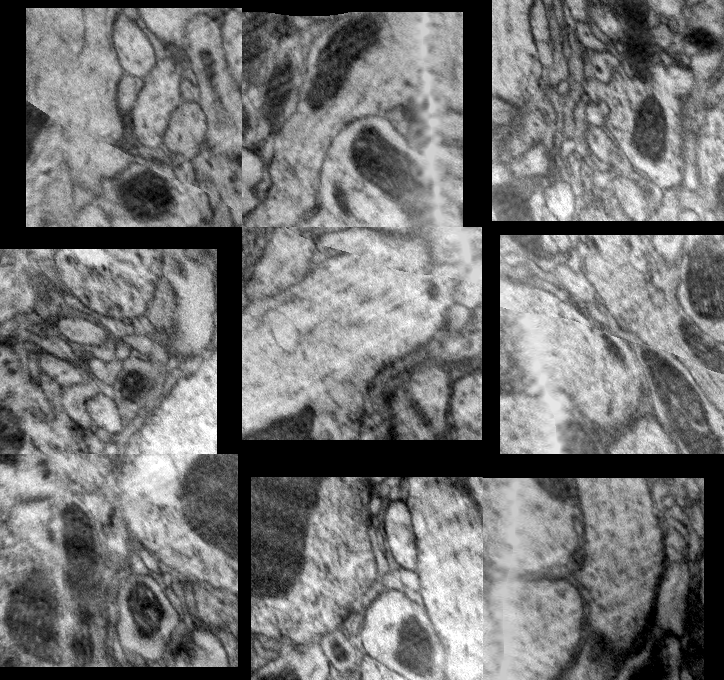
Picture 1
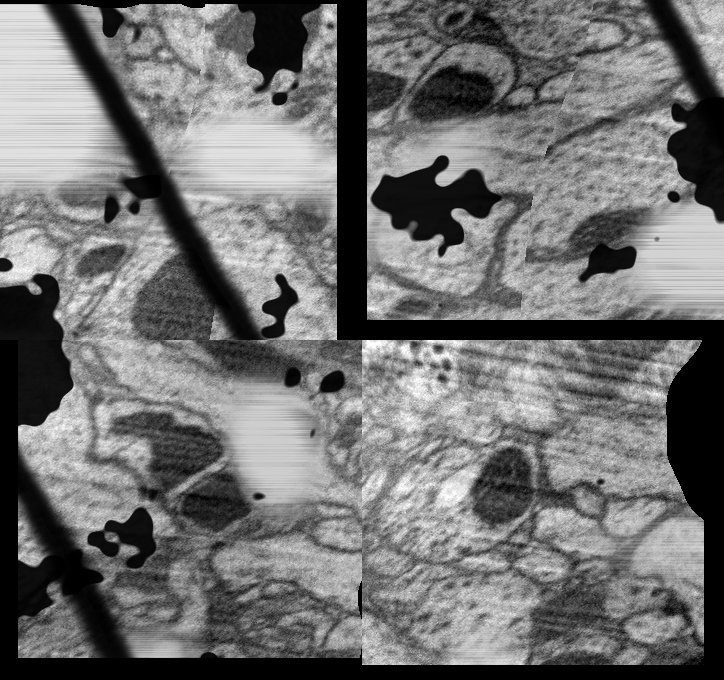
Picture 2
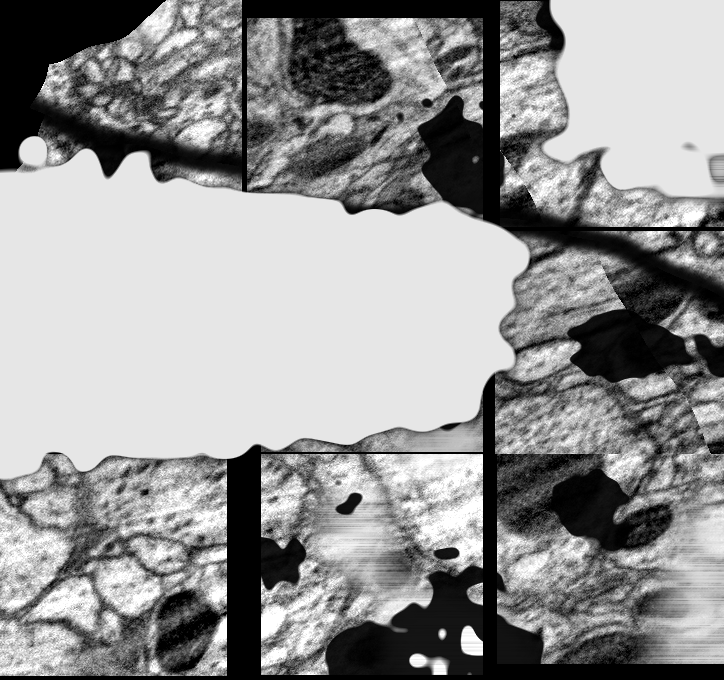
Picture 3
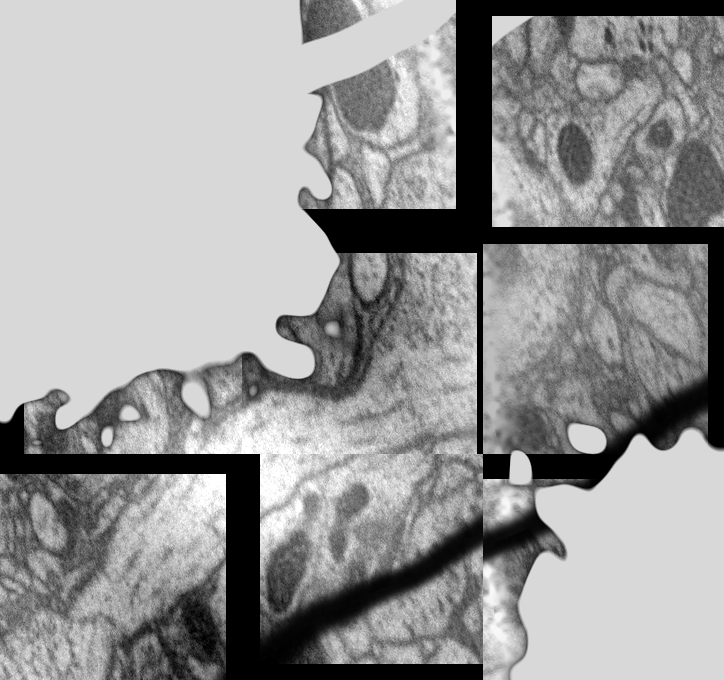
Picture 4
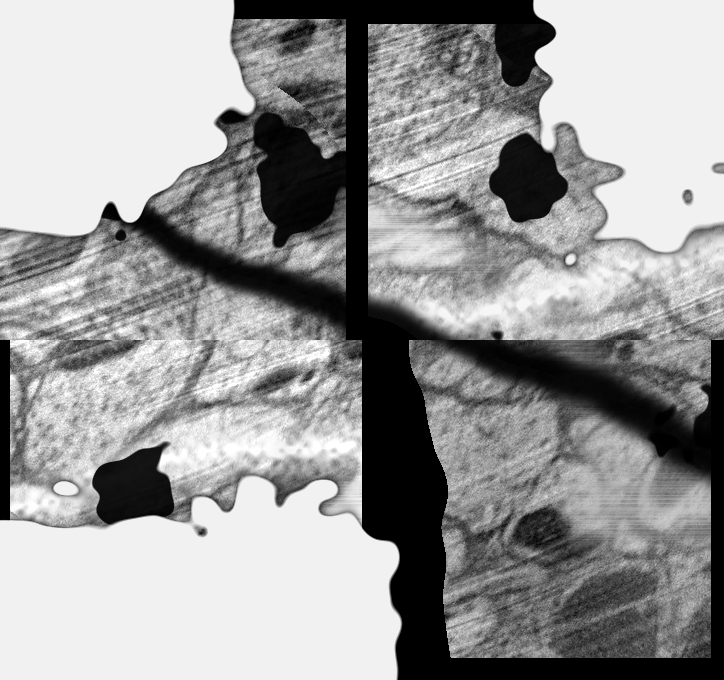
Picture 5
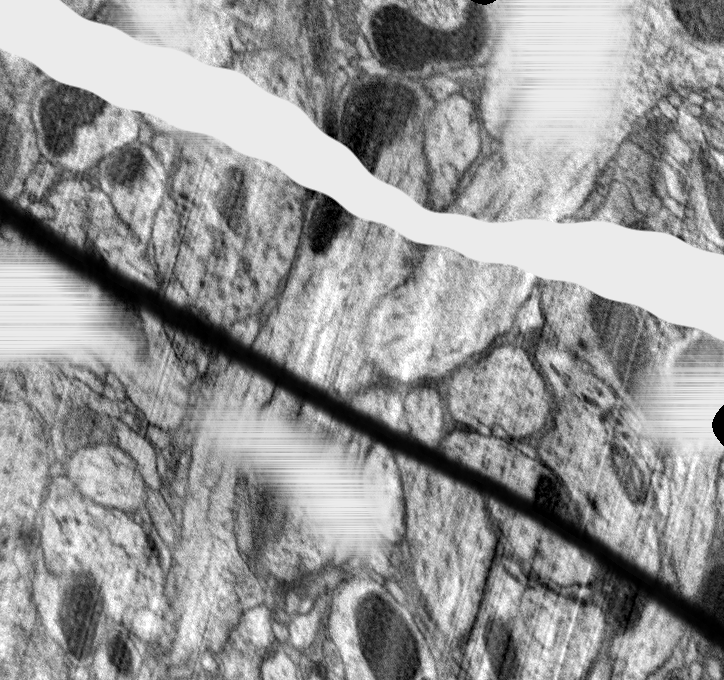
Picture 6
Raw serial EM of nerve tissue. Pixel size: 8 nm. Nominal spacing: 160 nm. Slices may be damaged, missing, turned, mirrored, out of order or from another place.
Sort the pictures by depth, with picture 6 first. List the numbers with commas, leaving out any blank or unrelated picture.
6, 5, 4, 3, 2, 1

